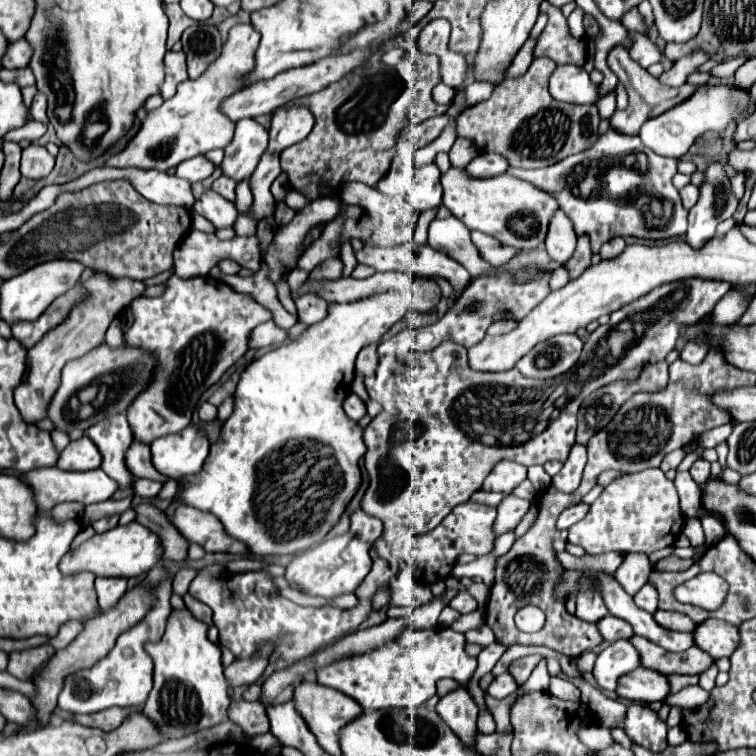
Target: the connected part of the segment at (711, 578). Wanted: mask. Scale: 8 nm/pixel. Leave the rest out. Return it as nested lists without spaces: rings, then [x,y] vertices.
[[[703,572],[673,590],[679,602],[697,604],[707,610],[717,610],[721,606],[721,600],[725,600],[725,592],[727,584],[715,572]]]

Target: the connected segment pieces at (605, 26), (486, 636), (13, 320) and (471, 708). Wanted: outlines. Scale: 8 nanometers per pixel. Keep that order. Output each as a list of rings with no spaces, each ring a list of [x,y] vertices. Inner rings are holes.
[[[605,20],[605,22],[599,22],[599,26],[601,26],[601,36],[595,38],[595,68],[605,72],[605,70],[609,70],[609,66],[607,66],[609,50],[617,44],[623,44],[629,48],[629,42],[625,40],[627,32],[625,32],[623,24]]]
[[[483,624],[483,626],[477,628],[477,630],[465,632],[465,638],[467,638],[467,642],[475,642],[475,644],[479,644],[479,646],[487,646],[487,644],[495,642],[495,636],[493,636],[493,632],[491,632],[491,628],[489,628],[487,624]]]
[[[53,260],[39,264],[37,268],[29,268],[29,272],[23,272],[21,276],[15,276],[11,280],[5,280],[1,284],[1,320],[9,326],[23,322],[23,320],[37,320],[41,312],[61,294],[65,294],[73,284],[79,280],[83,272],[81,262],[71,262],[71,260]]]
[[[459,686],[445,694],[437,704],[439,716],[453,728],[453,732],[463,740],[463,744],[473,746],[473,738],[477,732],[477,712],[479,706],[475,704],[473,696],[467,688]]]

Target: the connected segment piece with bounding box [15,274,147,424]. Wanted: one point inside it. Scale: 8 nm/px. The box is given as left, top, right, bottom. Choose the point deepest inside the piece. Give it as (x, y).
(85, 328)

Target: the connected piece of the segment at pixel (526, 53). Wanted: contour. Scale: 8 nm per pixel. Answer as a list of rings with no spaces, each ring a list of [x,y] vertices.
[[[528,39],[522,48],[518,51],[511,65],[505,72],[505,78],[513,78],[513,76],[521,76],[525,74],[533,60],[533,50],[537,40]]]

